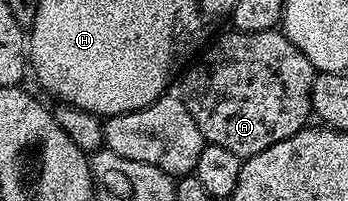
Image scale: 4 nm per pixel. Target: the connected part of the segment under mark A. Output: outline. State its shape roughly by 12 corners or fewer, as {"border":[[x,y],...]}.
{"border":[[233,29],[178,94],[243,160],[309,125],[318,71],[279,29]]}

